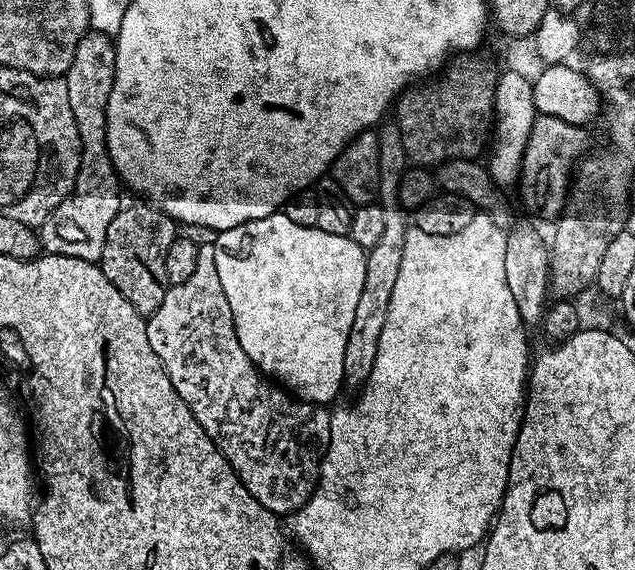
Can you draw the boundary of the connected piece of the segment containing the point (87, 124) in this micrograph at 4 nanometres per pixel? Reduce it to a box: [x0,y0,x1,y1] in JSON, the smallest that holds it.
[38,32,122,263]

